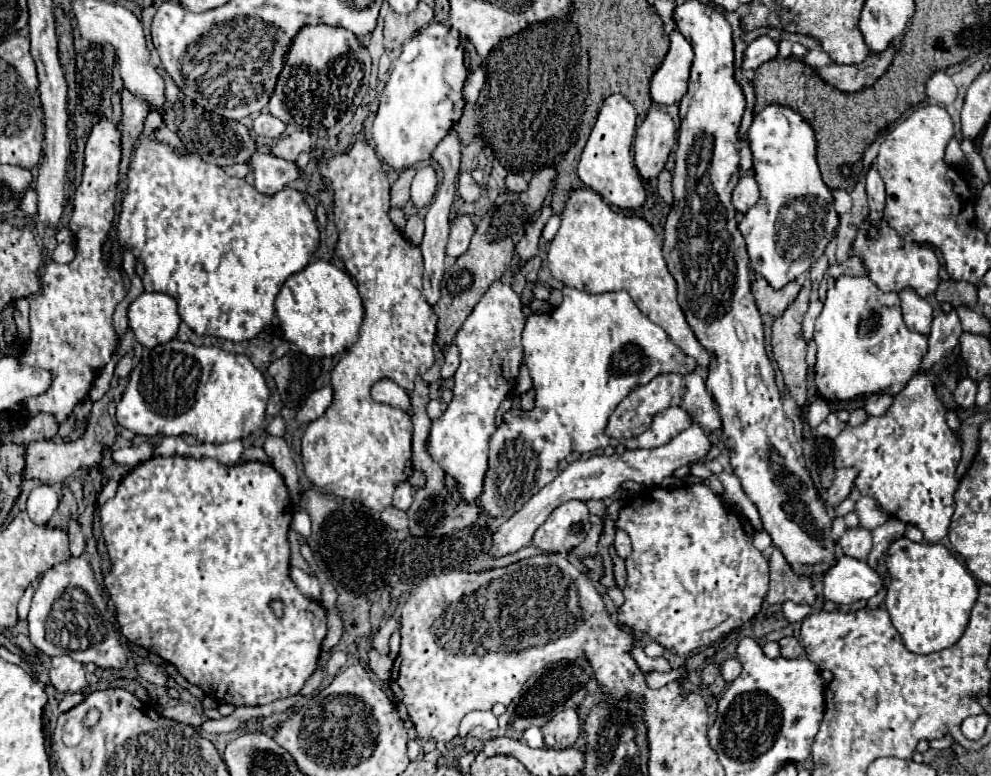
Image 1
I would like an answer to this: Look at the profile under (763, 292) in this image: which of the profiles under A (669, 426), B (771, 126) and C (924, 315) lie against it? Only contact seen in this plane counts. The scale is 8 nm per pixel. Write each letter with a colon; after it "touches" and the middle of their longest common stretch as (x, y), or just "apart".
A: apart
B: touches (773, 285)
C: apart

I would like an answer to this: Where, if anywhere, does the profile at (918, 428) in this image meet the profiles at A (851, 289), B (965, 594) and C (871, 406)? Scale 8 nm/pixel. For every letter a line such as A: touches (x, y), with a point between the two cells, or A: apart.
A: touches (906, 384)
B: touches (931, 542)
C: touches (887, 409)

